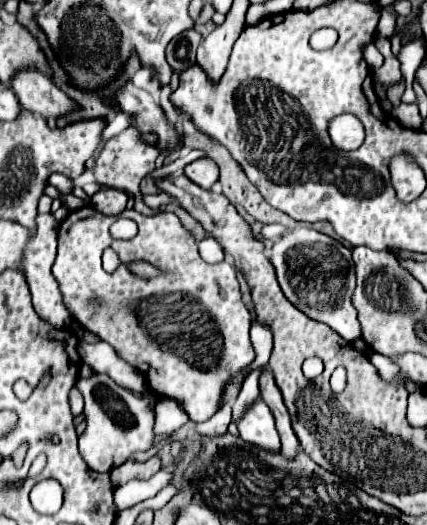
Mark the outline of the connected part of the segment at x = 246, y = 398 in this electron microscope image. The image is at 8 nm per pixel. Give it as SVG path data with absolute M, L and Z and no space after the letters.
M264 367L256 369L256 371L244 381L242 391L240 391L240 395L238 395L236 403L234 403L234 411L232 411L232 419L234 419L234 421L238 421L238 419L242 417L242 413L246 411L246 407L248 407L254 399L258 399L258 375L260 375L262 369L264 369Z

